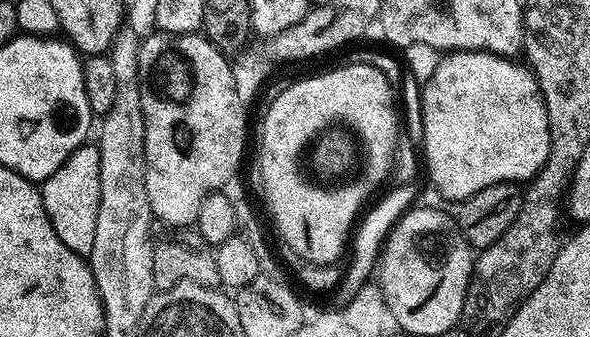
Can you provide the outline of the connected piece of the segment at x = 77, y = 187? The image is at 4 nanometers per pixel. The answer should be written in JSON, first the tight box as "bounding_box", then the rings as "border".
{"bounding_box":[39,145,102,256],"border":[[[94,145],[74,149],[70,157],[50,177],[39,184],[42,205],[54,233],[62,240],[62,245],[74,253],[91,256],[94,249],[94,225],[98,225],[98,201],[102,193],[102,181],[98,181],[98,161],[100,151]]]}

